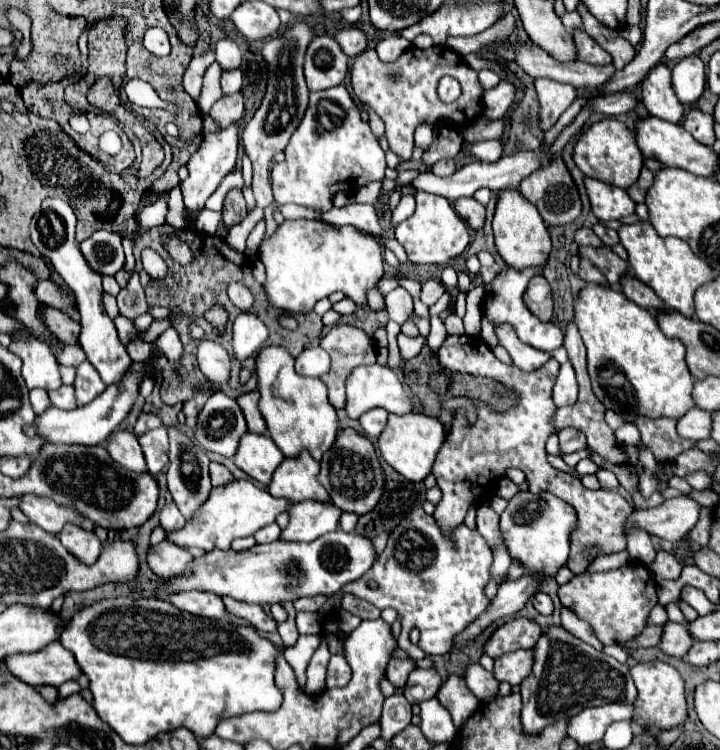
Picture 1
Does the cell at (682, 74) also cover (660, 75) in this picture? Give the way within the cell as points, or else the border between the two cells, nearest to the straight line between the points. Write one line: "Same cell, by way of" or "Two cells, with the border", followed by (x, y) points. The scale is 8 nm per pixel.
Two cells, with the border (672, 70), (671, 84), (673, 87), (673, 92), (675, 92), (675, 96), (677, 96), (679, 102), (681, 102), (681, 104), (684, 104), (685, 106)

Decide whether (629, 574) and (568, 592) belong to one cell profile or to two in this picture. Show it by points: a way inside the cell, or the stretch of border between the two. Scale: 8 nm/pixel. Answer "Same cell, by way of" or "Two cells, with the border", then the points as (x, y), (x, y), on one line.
Same cell, by way of (616, 589)

